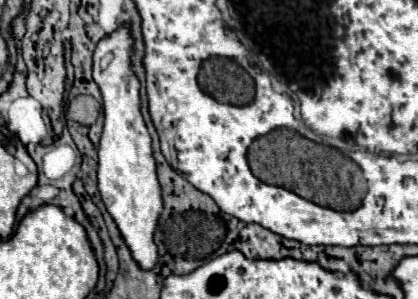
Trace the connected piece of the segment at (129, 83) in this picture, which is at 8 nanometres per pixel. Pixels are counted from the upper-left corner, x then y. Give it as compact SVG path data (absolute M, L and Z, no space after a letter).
M120 25L114 33L102 39L94 51L94 81L104 99L104 131L98 143L98 189L138 265L142 269L152 269L158 257L152 233L160 217L162 193L156 177L150 135L140 113L140 81L130 69L130 55L132 37L128 25Z

